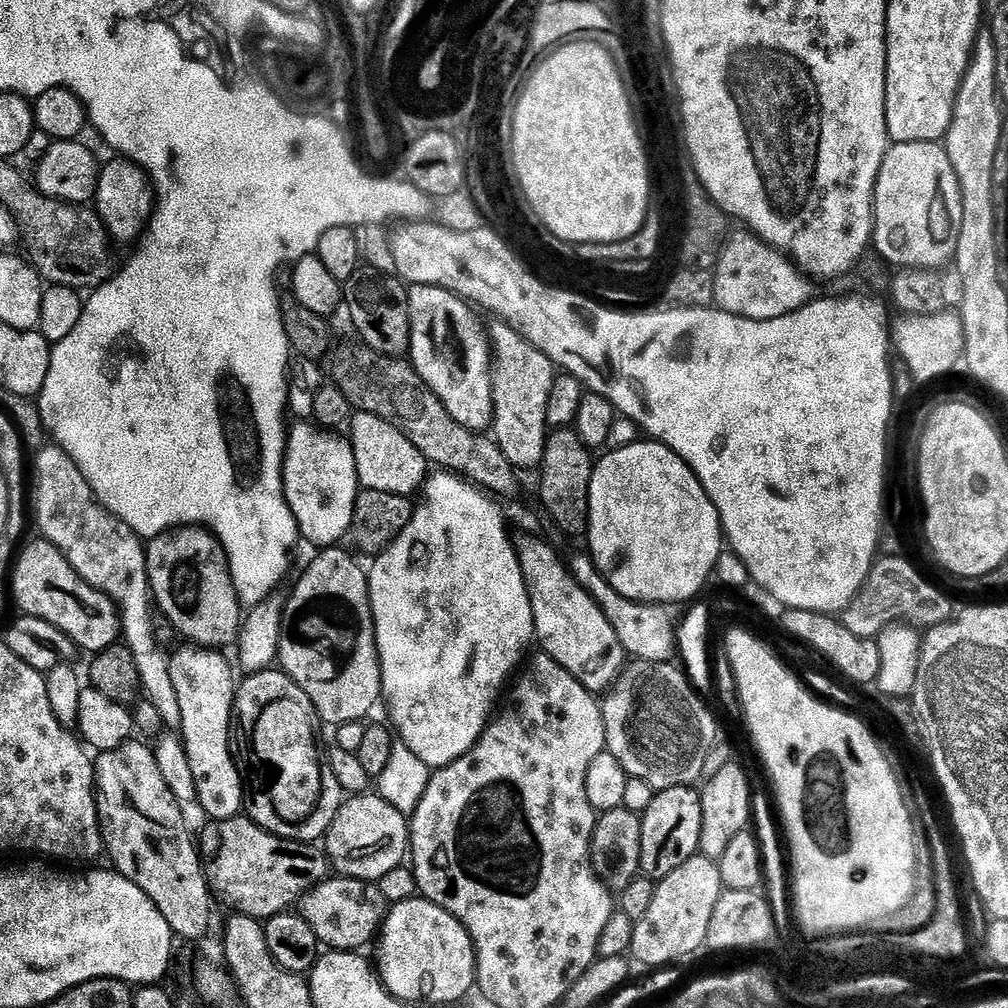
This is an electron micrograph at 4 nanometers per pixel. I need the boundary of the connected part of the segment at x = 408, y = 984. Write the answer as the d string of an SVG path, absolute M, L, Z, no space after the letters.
M423 898L411 901L410 906L396 906L386 917L386 936L388 932L388 992L397 1001L405 1000L416 1004L425 1000L428 1004L456 1004L476 984L476 948L472 945L472 936L442 906Z

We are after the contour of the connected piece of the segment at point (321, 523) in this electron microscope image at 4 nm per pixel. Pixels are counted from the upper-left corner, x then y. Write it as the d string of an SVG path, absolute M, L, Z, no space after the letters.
M312 422L287 429L284 497L296 519L297 533L303 539L305 536L320 550L339 545L352 525L356 496L360 491L351 439L344 437L343 440L335 431L325 430Z

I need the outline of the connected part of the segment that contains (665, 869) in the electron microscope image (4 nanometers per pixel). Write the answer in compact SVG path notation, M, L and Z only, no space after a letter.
M674 786L670 790L656 792L652 797L650 806L642 814L642 858L640 870L645 877L659 882L666 878L666 874L674 874L682 862L700 851L700 838L702 836L702 802L700 792L692 786Z

